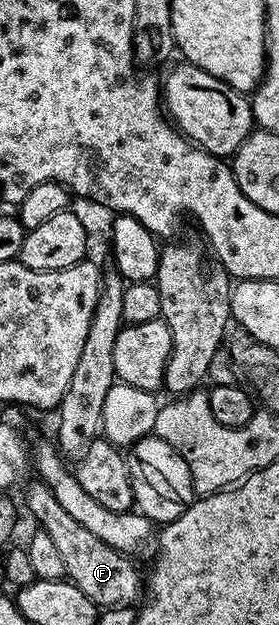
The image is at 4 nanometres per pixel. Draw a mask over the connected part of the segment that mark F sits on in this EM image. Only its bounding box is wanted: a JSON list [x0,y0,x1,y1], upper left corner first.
[24,480,143,608]

